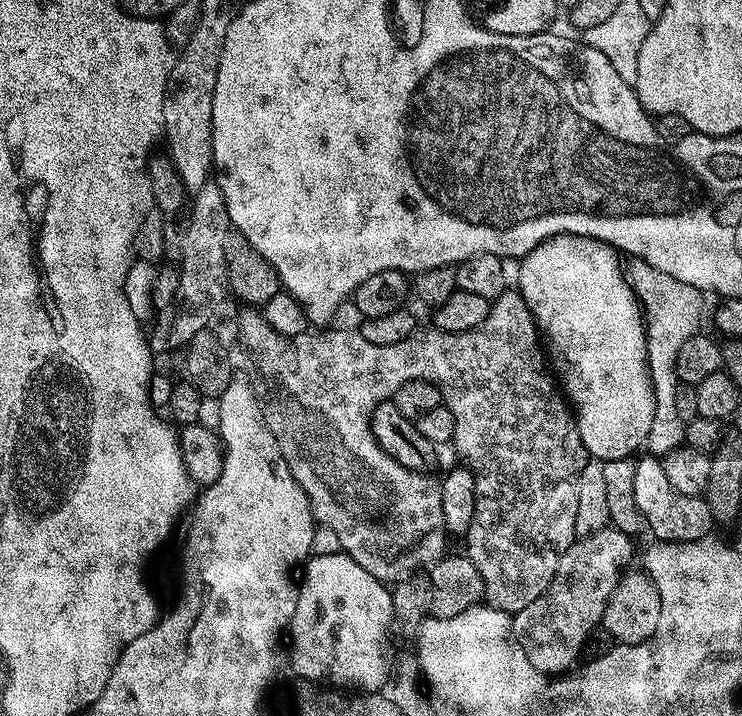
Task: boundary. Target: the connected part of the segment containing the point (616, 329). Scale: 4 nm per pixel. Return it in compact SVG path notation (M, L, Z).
M552 236L534 246L534 250L520 260L515 287L522 294L526 306L530 306L536 327L546 341L550 364L559 387L574 405L576 435L582 438L582 446L589 457L601 462L631 457L632 451L647 441L654 398L652 379L648 373L644 318L640 301L628 284L621 253L606 242L589 236Z

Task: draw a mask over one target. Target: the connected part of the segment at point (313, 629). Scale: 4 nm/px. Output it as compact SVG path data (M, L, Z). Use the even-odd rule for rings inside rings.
M343 550L312 556L303 568L304 577L298 580L298 606L290 625L292 668L297 677L300 680L327 682L344 690L363 690L368 694L383 689L380 687L389 683L394 672L393 661L388 661L388 631L391 633L394 628L389 585L362 570L362 566L358 566L358 562L354 562L354 558L347 556Z

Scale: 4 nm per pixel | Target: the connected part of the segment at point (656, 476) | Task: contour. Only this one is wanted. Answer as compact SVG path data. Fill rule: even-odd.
M644 454L632 466L632 485L634 486L634 502L638 502L638 510L646 514L648 532L657 541L661 540L686 540L695 542L698 538L709 535L713 531L714 521L712 511L703 496L678 494L666 474L662 471L662 462L659 456Z

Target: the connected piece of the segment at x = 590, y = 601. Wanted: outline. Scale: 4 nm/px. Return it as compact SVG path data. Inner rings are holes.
M611 526L589 536L579 537L568 547L566 554L562 554L550 586L546 586L546 590L542 590L542 594L538 594L538 598L534 598L530 606L518 610L512 616L512 635L522 646L522 650L526 650L526 658L530 658L530 662L540 673L562 672L582 656L584 643L603 621L608 599L616 589L622 573L629 567L628 559L632 556L632 544L633 537Z

